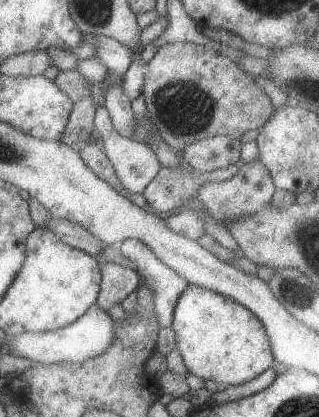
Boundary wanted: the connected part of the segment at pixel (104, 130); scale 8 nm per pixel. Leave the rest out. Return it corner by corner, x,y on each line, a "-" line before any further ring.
95,107
95,115
93,118
93,128
95,134
100,138
103,145
103,152
108,158
108,162
112,165
116,178
120,180
122,188
130,194
140,194
146,185
158,174
161,164
156,158
156,154
150,150
150,147
143,142
138,142
132,138
124,138
114,130
111,124
111,118
105,107

